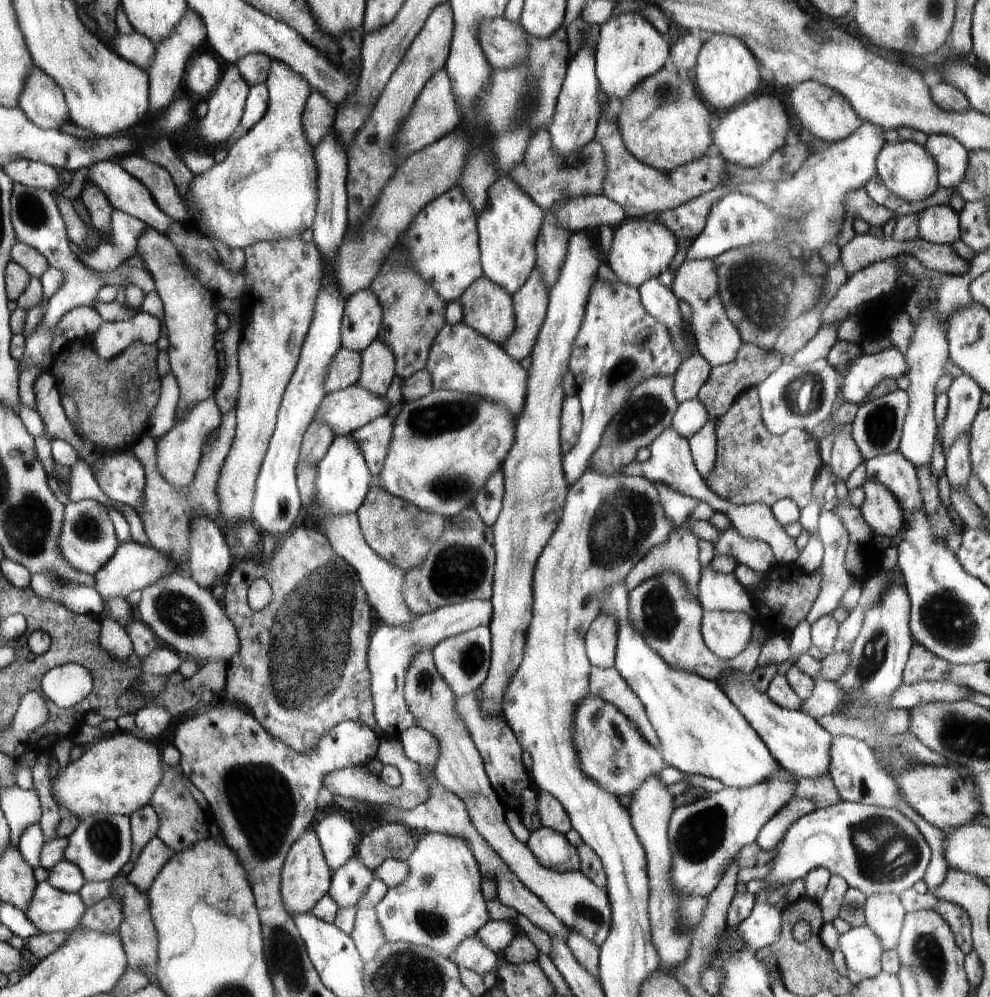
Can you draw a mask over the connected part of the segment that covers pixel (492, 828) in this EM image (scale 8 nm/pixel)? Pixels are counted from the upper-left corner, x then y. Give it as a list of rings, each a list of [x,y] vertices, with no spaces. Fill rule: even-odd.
[[[430,649],[420,652],[406,676],[405,696],[418,725],[430,732],[439,742],[439,758],[433,766],[436,778],[447,791],[460,797],[468,809],[471,821],[484,840],[498,853],[506,866],[515,872],[528,890],[532,891],[568,930],[579,932],[600,946],[607,940],[613,926],[613,912],[607,889],[598,886],[580,871],[560,872],[539,862],[535,853],[512,834],[506,812],[491,786],[486,763],[471,737],[471,730],[457,709],[457,696],[436,668]]]

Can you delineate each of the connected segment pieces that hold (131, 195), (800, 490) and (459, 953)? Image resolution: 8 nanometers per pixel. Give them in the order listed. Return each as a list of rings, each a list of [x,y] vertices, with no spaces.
[[[108,159],[107,161],[98,161],[96,166],[91,169],[90,174],[84,181],[84,184],[98,185],[108,197],[110,204],[114,210],[135,216],[138,220],[142,220],[148,226],[157,230],[160,234],[168,235],[170,233],[173,220],[156,204],[152,198],[150,191],[137,178],[128,174],[117,162]]]
[[[757,387],[742,392],[726,414],[717,420],[717,457],[714,470],[707,477],[707,485],[721,498],[735,505],[762,503],[771,507],[781,498],[791,498],[801,505],[811,499],[814,480],[824,465],[820,459],[819,442],[813,433],[799,428],[788,429],[782,436],[776,436],[764,426],[762,407]]]
[[[476,936],[464,939],[450,957],[460,969],[470,969],[478,974],[495,973],[498,956],[485,947]]]

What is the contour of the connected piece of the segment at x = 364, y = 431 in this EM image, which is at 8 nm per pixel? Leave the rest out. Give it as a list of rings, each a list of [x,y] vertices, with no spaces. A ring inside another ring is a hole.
[[[389,415],[375,418],[362,428],[356,429],[352,436],[359,444],[361,453],[364,455],[368,470],[372,478],[378,478],[383,469],[389,444],[393,435],[395,418]]]

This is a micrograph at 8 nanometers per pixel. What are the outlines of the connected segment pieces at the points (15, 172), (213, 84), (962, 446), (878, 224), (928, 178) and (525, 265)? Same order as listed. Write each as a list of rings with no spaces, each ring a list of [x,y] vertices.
[[[19,158],[11,164],[4,165],[3,169],[16,183],[34,188],[48,189],[53,193],[61,190],[60,171],[48,163]]]
[[[203,51],[186,71],[186,78],[189,90],[198,96],[206,96],[215,91],[221,79],[220,65],[213,56]]]
[[[969,432],[953,442],[946,453],[944,472],[952,489],[955,487],[964,489],[972,475],[968,445]]]
[[[864,188],[847,194],[846,210],[855,218],[864,219],[873,229],[882,228],[890,219],[897,220],[892,211],[877,205]]]
[[[912,141],[885,144],[878,156],[877,170],[878,176],[892,191],[892,194],[908,202],[927,200],[939,188],[938,168],[935,160],[923,146]]]
[[[508,175],[498,176],[498,180],[490,186],[488,194],[488,206],[478,214],[483,276],[514,294],[523,288],[538,265],[535,244],[543,229],[546,212]]]

